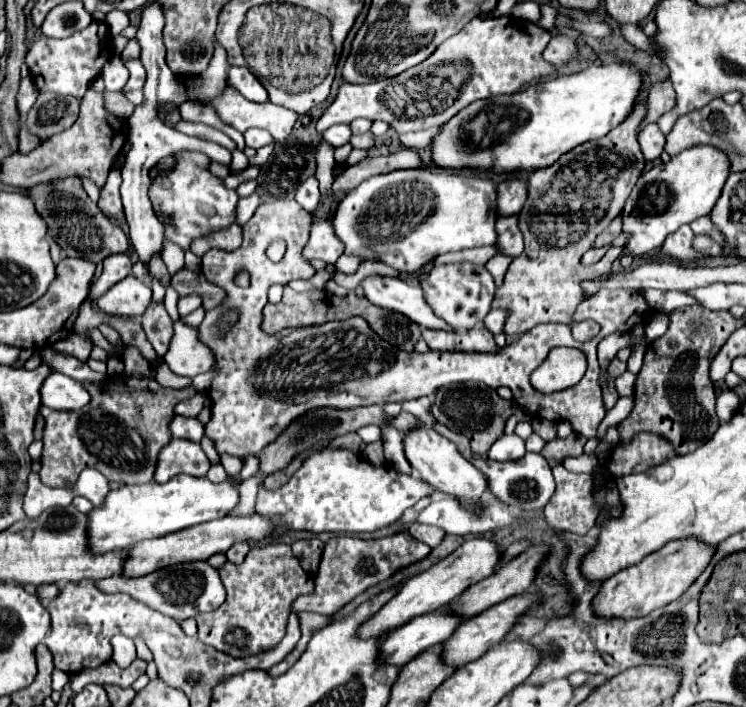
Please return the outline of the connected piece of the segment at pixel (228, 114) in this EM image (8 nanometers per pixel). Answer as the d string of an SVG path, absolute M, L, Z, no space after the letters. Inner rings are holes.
M226 86L222 96L210 102L220 118L230 124L232 128L246 132L248 128L262 128L272 134L276 142L284 142L286 136L290 134L296 114L288 108L278 108L276 104L268 101L265 103L254 103L244 100L234 88Z

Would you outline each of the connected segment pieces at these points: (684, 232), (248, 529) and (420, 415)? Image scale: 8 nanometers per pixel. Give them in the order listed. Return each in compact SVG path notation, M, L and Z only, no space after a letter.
M682 226L680 230L676 230L676 234L670 234L662 246L662 250L670 256L676 256L680 260L694 260L698 258L700 254L694 252L692 248L692 238L694 238L694 232L690 230L690 226Z
M250 514L250 516L226 516L222 520L212 520L204 522L200 526L192 526L188 530L178 530L176 534L166 534L160 538L144 540L138 546L130 550L130 558L124 566L124 576L144 576L150 574L158 568L172 566L172 564L182 564L182 562L198 562L198 560L208 560L212 554L226 554L228 548L232 548L238 542L248 542L250 546L266 540L272 536L276 526L268 522L262 514Z
M416 398L416 400L408 400L402 404L404 412L410 412L412 416L416 416L420 422L424 424L436 424L436 418L430 414L430 398Z

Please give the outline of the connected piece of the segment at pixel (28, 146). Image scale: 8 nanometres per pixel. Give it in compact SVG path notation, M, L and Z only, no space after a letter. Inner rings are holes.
M22 126L22 128L20 128L20 152L28 154L28 152L30 152L34 146L38 146L38 144L40 144L40 138L36 138L34 134L30 134L28 128Z

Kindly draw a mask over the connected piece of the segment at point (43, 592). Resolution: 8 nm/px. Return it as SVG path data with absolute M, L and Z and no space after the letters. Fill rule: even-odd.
M52 584L52 586L40 586L40 588L36 588L36 594L40 596L42 604L48 604L50 598L54 598L54 596L58 594L58 590L60 590L58 584Z

